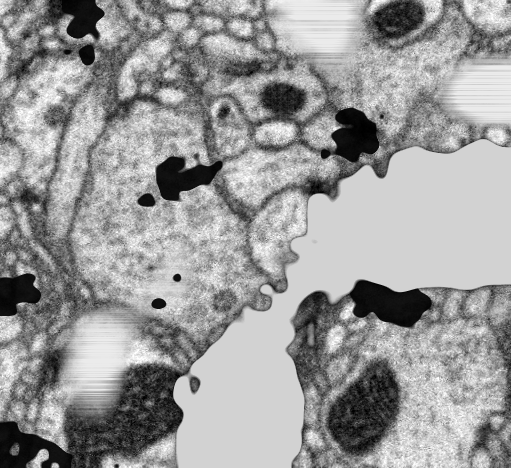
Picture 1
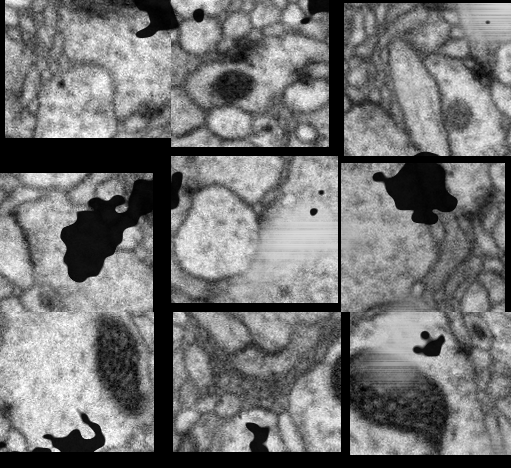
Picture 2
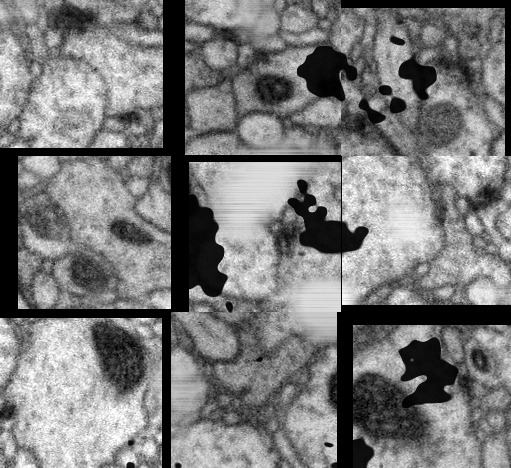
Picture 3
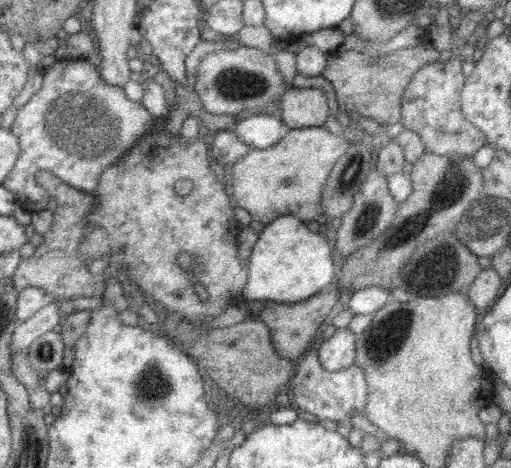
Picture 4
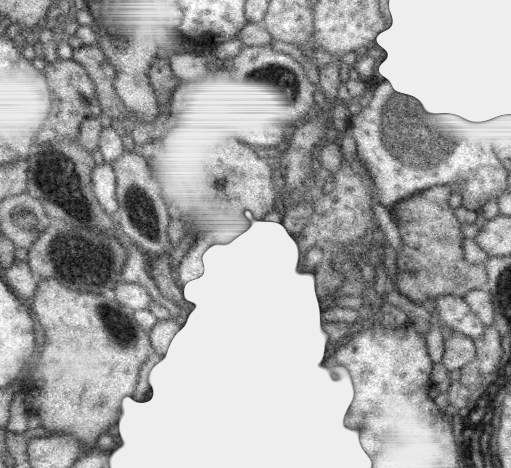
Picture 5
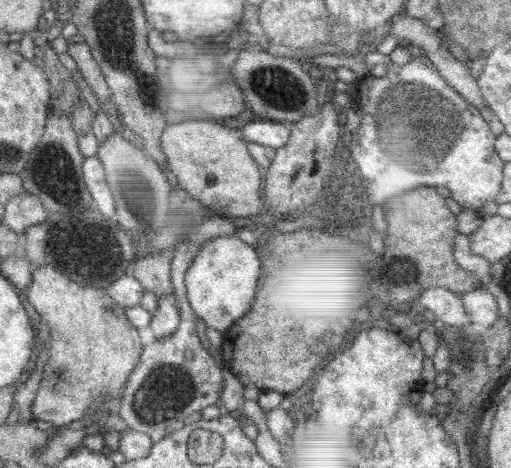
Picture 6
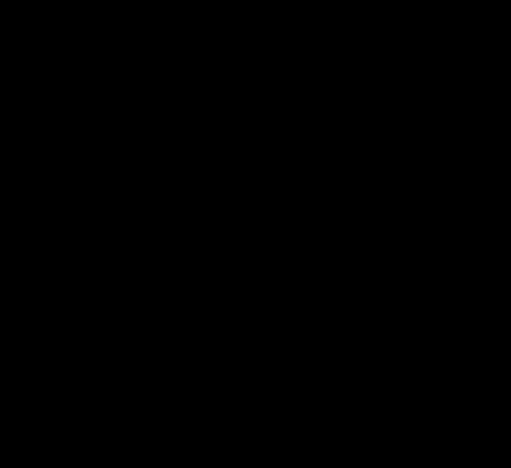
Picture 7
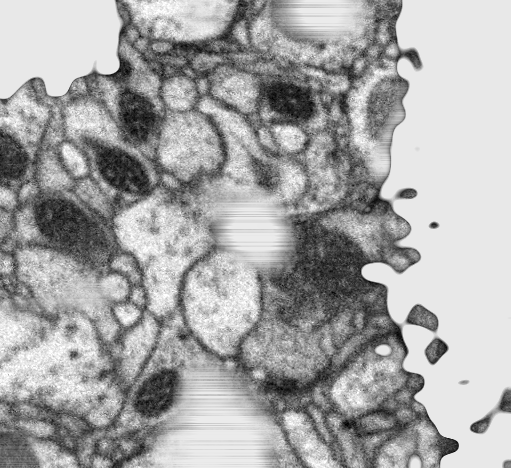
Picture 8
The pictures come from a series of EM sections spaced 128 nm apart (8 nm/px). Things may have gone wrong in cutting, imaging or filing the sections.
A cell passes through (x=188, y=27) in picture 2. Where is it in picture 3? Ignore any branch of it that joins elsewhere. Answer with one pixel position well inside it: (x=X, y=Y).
(x=222, y=53)

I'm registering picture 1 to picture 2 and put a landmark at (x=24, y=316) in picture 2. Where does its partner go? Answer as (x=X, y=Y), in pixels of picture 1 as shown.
(x=469, y=333)

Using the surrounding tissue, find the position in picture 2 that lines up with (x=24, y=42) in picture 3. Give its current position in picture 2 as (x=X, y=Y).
(x=36, y=33)

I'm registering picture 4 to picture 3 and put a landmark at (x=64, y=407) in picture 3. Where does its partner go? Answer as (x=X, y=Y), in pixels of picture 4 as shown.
(x=437, y=402)

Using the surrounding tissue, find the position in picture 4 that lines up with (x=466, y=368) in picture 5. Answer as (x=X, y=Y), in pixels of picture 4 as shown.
(x=44, y=368)

